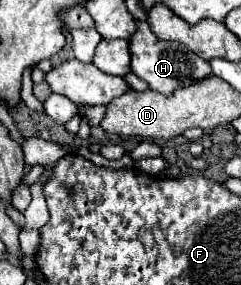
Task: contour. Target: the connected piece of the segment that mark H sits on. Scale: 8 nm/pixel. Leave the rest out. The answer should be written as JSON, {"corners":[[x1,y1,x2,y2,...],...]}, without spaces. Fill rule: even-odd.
{"corners":[[136,20,136,30,130,36,128,44,130,44,130,72,136,74,140,80,144,80,150,90,170,94,172,90,176,90,180,86,188,86,188,84,212,74,210,64,204,58,196,56,192,50,188,50,180,42,158,40,158,36,152,34,152,30,146,22]]}

